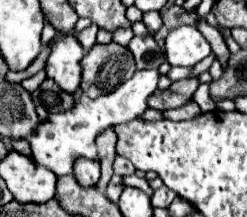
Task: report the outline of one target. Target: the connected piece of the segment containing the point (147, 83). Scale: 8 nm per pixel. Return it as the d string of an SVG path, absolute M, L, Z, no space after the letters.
M138 70L126 84L120 84L112 94L104 94L100 98L88 98L82 94L68 116L50 116L44 124L36 128L36 132L28 138L32 146L32 158L36 164L52 170L56 176L64 176L72 172L72 164L76 158L98 158L96 154L96 136L106 128L122 122L130 122L138 118L148 108L146 100L158 86L158 70Z

